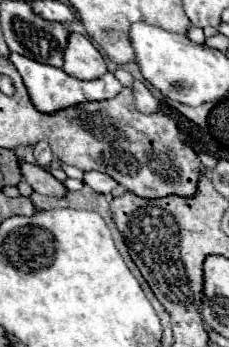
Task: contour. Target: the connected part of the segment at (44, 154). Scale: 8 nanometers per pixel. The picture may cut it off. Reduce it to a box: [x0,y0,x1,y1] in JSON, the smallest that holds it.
[34,142,52,168]

